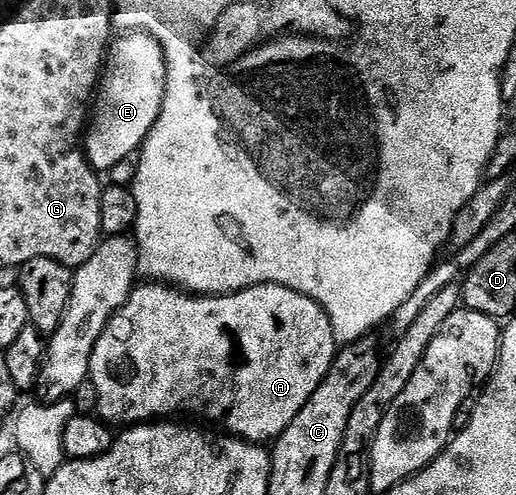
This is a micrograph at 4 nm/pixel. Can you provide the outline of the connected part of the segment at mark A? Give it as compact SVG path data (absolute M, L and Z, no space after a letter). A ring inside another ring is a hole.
M155 280L147 284L149 286L140 284L133 289L124 307L108 321L102 336L98 336L98 344L94 344L94 352L88 369L94 391L94 406L95 409L100 409L97 410L99 417L109 424L127 428L139 426L141 422L168 420L176 416L176 413L197 414L200 418L209 418L210 421L225 426L228 429L225 431L229 435L242 438L245 442L268 444L279 438L282 432L286 432L290 420L294 420L294 416L298 416L298 412L306 408L310 396L314 396L318 384L322 384L322 380L330 372L332 362L336 359L338 343L326 312L317 302L310 300L310 296L302 296L285 286L276 286L271 282L239 290L237 294L189 296L171 284L161 284Z

